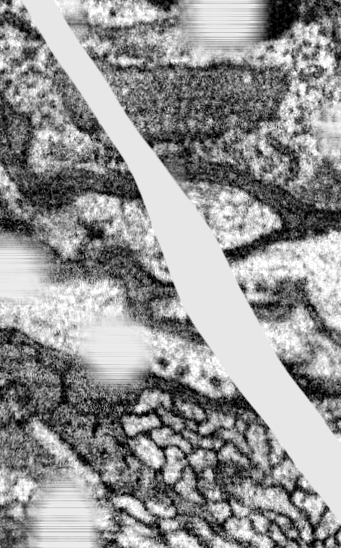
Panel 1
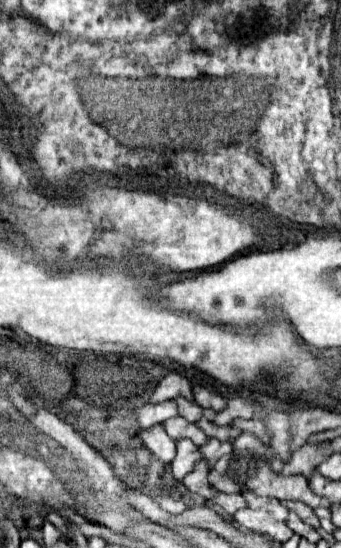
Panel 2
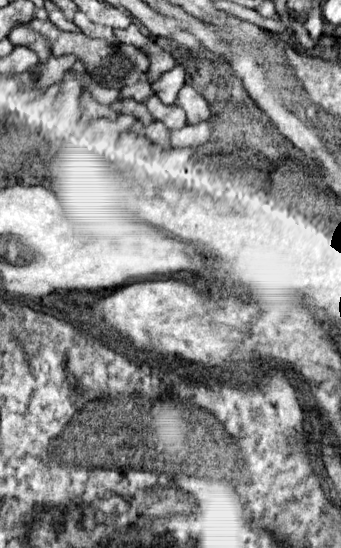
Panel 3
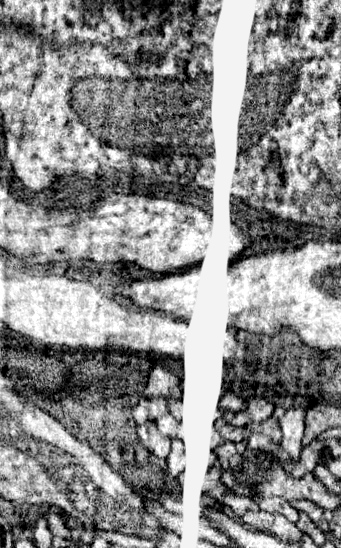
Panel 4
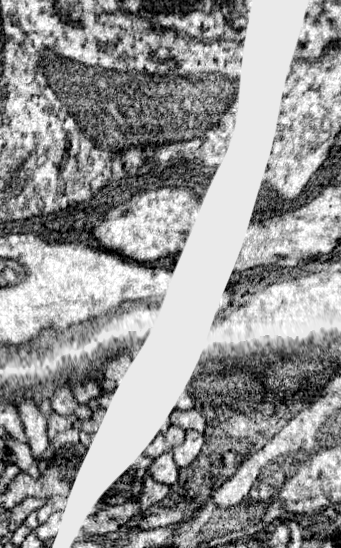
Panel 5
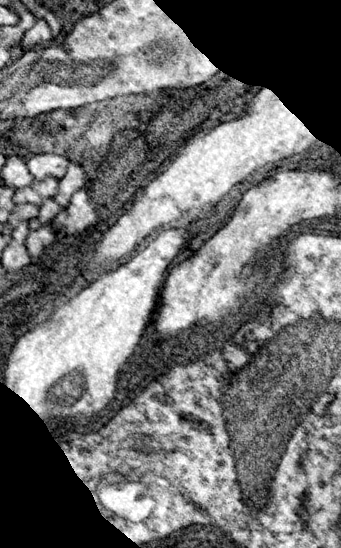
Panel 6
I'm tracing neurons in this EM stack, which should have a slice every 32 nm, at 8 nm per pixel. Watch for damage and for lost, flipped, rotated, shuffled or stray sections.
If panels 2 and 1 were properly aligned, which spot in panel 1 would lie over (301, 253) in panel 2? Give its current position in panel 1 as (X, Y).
(320, 240)

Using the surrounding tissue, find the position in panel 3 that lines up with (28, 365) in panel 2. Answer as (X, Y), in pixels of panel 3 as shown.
(314, 198)

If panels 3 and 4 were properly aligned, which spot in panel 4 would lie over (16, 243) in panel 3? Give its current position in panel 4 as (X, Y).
(340, 290)

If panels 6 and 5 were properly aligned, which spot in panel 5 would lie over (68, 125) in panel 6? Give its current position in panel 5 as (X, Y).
(227, 456)

